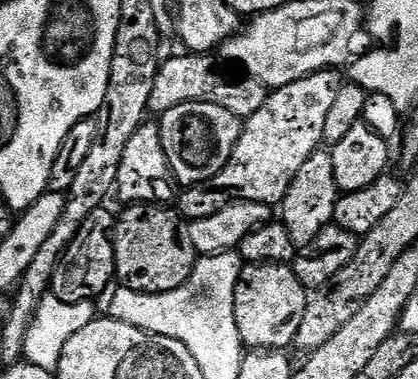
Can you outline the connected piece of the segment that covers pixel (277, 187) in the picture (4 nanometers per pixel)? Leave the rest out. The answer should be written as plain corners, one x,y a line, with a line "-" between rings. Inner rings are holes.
337,68
320,70
272,91
263,108
244,119
241,135
233,149
233,159
211,180
180,191
175,206
181,217
189,222
203,220
215,216
215,212
233,202
280,204
295,176
299,176
299,168
303,168
325,142
323,124
327,124
327,112
343,85
341,73

